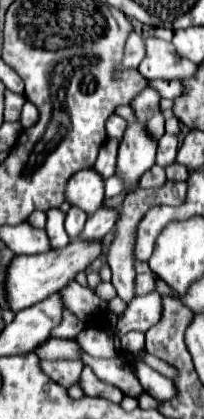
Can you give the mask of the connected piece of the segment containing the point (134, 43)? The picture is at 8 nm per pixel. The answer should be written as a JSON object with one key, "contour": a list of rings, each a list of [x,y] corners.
{"contour":[[[132,33],[126,41],[126,55],[124,55],[124,61],[122,61],[122,67],[128,69],[128,67],[138,67],[140,61],[144,59],[144,53],[146,53],[146,45],[144,45],[144,39],[138,35],[138,33]]]}

